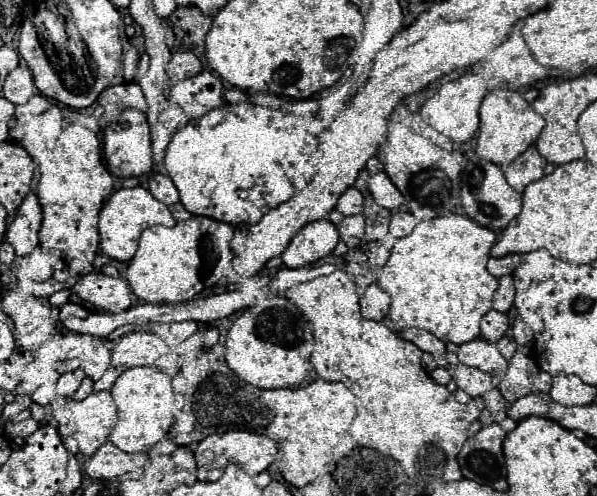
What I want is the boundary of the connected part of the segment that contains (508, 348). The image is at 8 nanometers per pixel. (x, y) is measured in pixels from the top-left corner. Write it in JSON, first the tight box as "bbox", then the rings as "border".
{"bbox":[496,334,516,360],"border":[[[508,334],[502,336],[496,344],[498,344],[498,350],[502,352],[502,358],[504,358],[504,360],[510,360],[510,356],[516,352],[516,344],[514,344],[514,340],[512,340]]]}

